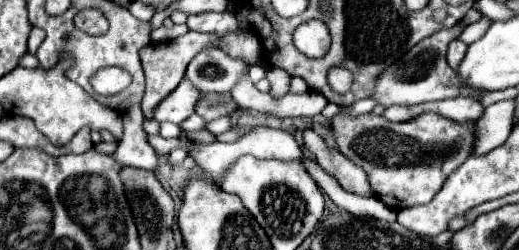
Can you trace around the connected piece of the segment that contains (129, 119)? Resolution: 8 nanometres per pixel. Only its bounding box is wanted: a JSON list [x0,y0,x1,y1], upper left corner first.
[114,105,158,171]

